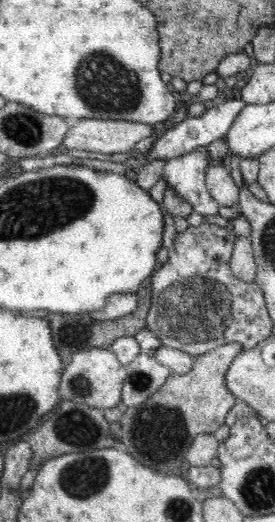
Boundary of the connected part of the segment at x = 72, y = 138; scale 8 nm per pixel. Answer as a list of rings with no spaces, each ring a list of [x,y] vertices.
[[[80,119],[72,122],[63,144],[70,150],[122,154],[156,131],[154,126],[126,120]]]

